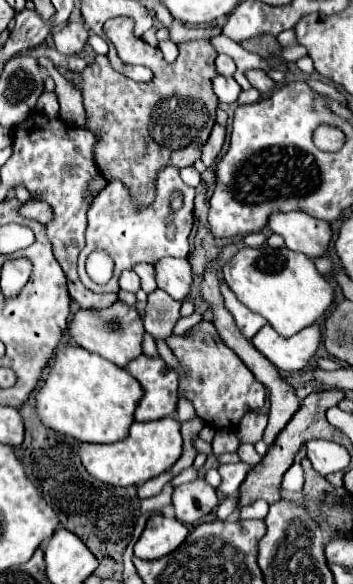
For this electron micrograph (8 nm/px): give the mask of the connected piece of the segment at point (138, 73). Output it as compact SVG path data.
M109 43L109 53L107 53L107 57L109 57L109 61L111 61L111 67L113 67L117 73L121 73L121 75L125 75L125 77L129 77L129 79L133 79L133 81L149 81L149 79L153 79L151 69L147 69L147 67L133 67L133 65L123 63L123 61L117 57L117 53L115 53L115 49L113 49L111 43Z

